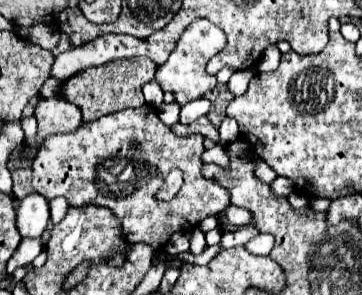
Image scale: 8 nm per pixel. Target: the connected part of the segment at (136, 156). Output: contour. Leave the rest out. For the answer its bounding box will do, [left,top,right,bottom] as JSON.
[32,104,230,250]

